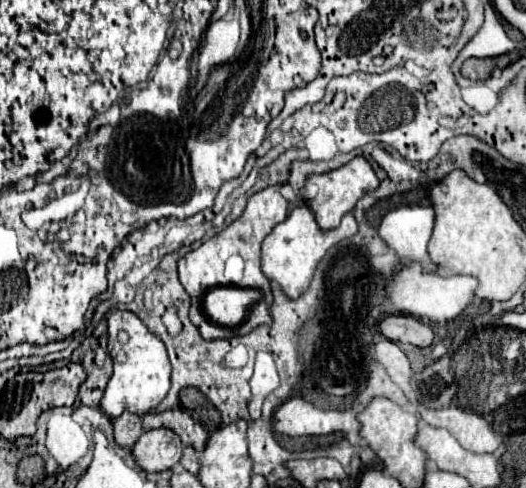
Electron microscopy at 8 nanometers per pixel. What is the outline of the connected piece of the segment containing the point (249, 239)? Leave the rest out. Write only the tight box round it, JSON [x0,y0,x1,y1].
[177,186,287,340]

